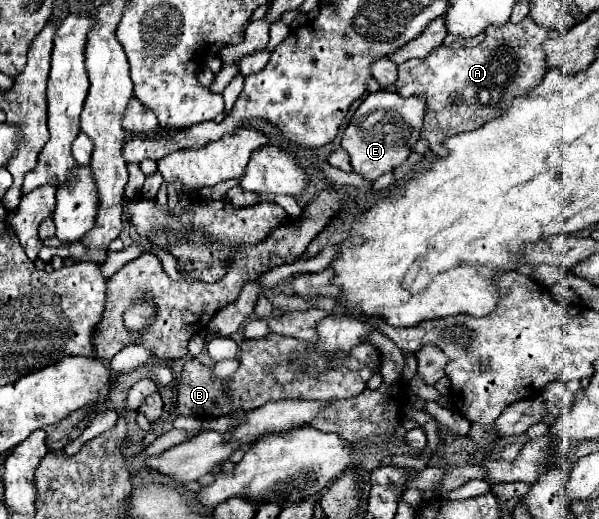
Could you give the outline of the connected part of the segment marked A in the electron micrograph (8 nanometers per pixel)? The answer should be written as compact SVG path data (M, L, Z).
M530 16L522 22L506 22L502 26L488 26L486 38L476 48L446 48L440 46L426 58L408 60L398 66L398 80L402 84L398 94L422 96L426 94L428 112L424 116L422 138L428 140L430 150L436 156L446 156L444 142L460 132L476 130L488 120L494 120L512 104L516 96L524 96L534 90L534 72L538 72L538 60L544 60L542 42L562 36L560 30L542 28Z

